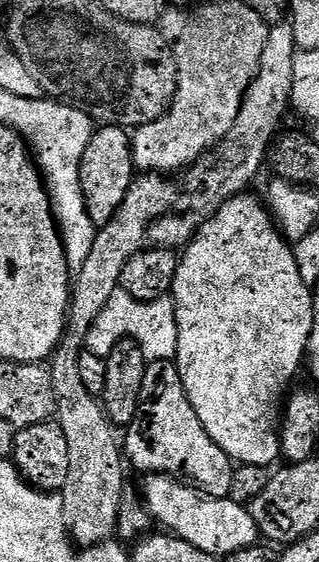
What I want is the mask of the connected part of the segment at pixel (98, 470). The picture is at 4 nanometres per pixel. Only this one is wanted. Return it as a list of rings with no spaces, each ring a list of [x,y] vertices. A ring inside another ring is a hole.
[[[289,23],[270,26],[267,46],[261,55],[259,73],[255,76],[254,83],[247,88],[247,93],[241,103],[241,111],[237,115],[235,125],[229,131],[227,138],[219,142],[214,152],[204,157],[203,160],[195,162],[190,169],[182,174],[183,189],[178,189],[171,182],[174,180],[157,173],[136,176],[116,214],[113,215],[107,225],[102,226],[96,232],[93,251],[89,251],[89,259],[85,259],[85,267],[74,276],[71,287],[71,307],[67,310],[67,327],[63,339],[59,343],[59,348],[53,354],[49,368],[55,388],[57,423],[61,427],[61,431],[65,431],[65,443],[69,443],[69,479],[65,479],[65,487],[61,491],[63,518],[67,520],[70,540],[76,546],[102,545],[116,532],[125,488],[125,482],[123,482],[125,453],[121,448],[120,438],[119,441],[115,438],[116,426],[107,417],[107,413],[97,400],[96,394],[85,391],[85,382],[81,380],[79,354],[84,352],[87,332],[93,327],[97,315],[101,315],[105,303],[109,303],[111,296],[120,288],[119,276],[121,271],[125,271],[125,263],[129,263],[129,259],[133,255],[146,249],[178,250],[180,247],[186,246],[198,229],[209,219],[213,219],[213,215],[217,215],[217,211],[226,201],[238,197],[240,193],[248,192],[249,186],[247,184],[258,175],[262,165],[264,168],[276,136],[275,127],[282,119],[283,112],[288,112],[291,104],[293,63],[296,52],[293,27]]]

